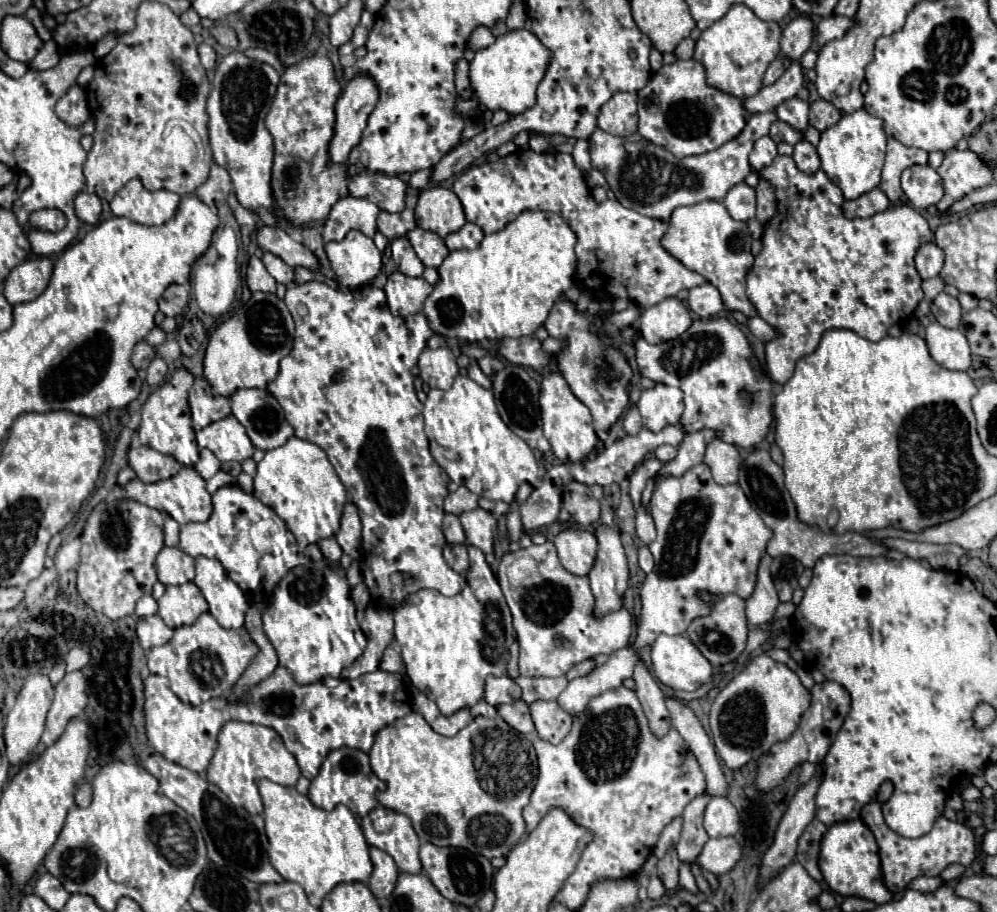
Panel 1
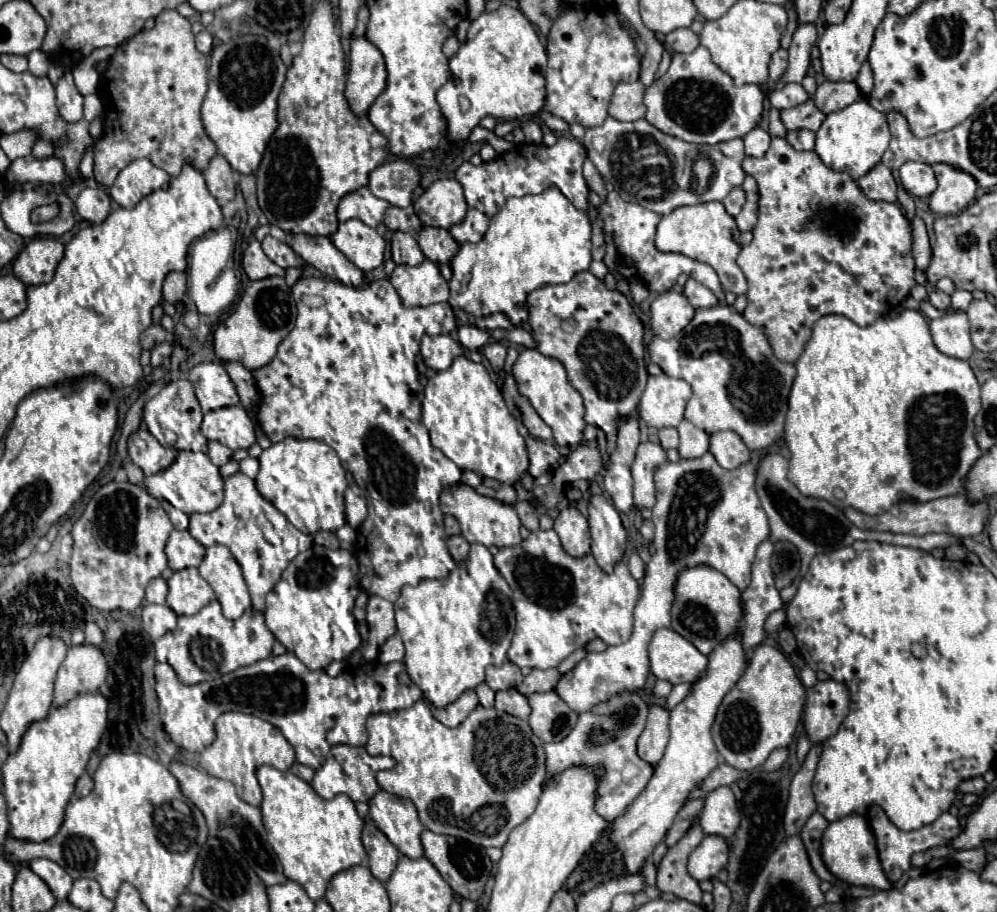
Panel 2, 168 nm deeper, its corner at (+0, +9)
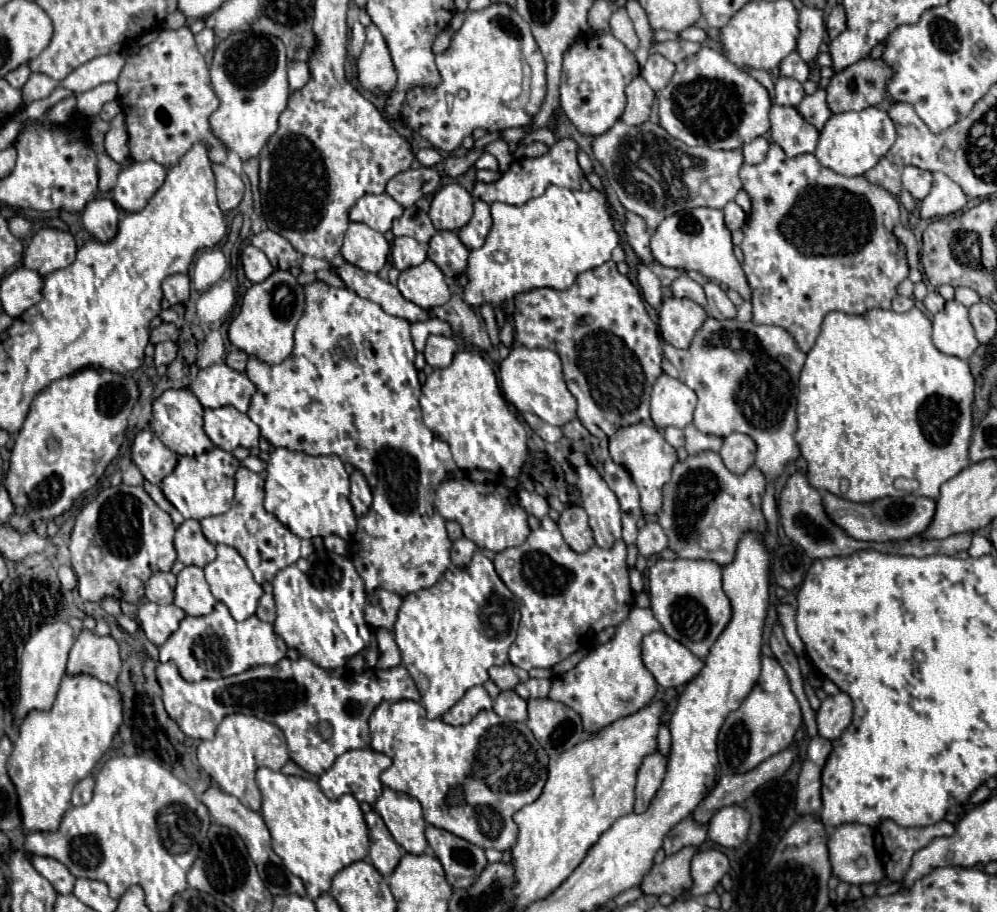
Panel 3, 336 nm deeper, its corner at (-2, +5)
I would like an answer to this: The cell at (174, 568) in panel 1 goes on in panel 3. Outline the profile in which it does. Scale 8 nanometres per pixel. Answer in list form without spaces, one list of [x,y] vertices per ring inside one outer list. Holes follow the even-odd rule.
[[[187,519],[181,527],[177,527],[175,551],[177,551],[177,559],[183,565],[205,567],[215,559],[215,547],[205,539],[199,521],[195,519]]]

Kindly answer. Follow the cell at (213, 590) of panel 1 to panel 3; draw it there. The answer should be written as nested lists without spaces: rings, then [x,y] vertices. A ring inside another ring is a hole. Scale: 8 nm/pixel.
[[[217,545],[217,559],[211,561],[205,567],[205,579],[207,579],[209,587],[211,587],[213,597],[227,605],[227,609],[233,615],[235,621],[245,621],[247,617],[251,617],[255,613],[259,597],[263,595],[263,589],[261,589],[261,585],[255,583],[245,559],[233,547]]]

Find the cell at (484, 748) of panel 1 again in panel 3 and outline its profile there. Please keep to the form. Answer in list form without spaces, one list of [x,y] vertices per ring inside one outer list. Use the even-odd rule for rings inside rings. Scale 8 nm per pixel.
[[[415,701],[381,703],[369,717],[371,749],[393,759],[393,765],[381,773],[381,783],[393,791],[415,797],[425,813],[425,821],[445,829],[481,849],[507,851],[517,839],[513,815],[533,803],[545,785],[549,757],[537,743],[525,723],[513,723],[495,711],[481,711],[471,723],[453,727],[441,719],[427,719],[425,707]]]

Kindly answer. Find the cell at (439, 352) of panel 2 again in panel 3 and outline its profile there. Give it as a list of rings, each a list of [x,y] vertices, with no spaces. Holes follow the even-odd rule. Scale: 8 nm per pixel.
[[[429,335],[425,345],[425,361],[435,369],[445,369],[453,361],[453,355],[459,351],[459,345],[443,335]]]

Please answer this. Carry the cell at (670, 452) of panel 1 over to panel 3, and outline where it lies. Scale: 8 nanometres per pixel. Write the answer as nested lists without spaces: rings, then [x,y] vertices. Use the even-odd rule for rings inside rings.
[[[667,427],[667,429],[665,429],[665,439],[667,439],[667,443],[673,445],[675,449],[679,449],[679,447],[685,445],[685,435],[683,435],[683,431],[677,429],[677,427]]]

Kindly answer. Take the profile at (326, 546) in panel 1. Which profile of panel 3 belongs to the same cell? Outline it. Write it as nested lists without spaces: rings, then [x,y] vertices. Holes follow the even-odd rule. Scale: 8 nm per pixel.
[[[337,535],[325,537],[323,543],[325,543],[325,547],[327,547],[329,551],[333,551],[333,553],[337,553],[337,555],[347,555],[347,553],[349,553],[349,551],[347,551],[347,541],[343,541],[343,539],[337,537]]]

